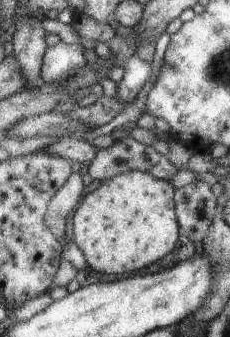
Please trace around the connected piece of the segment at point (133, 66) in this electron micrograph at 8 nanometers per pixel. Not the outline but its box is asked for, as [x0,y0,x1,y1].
[115,56,152,104]

